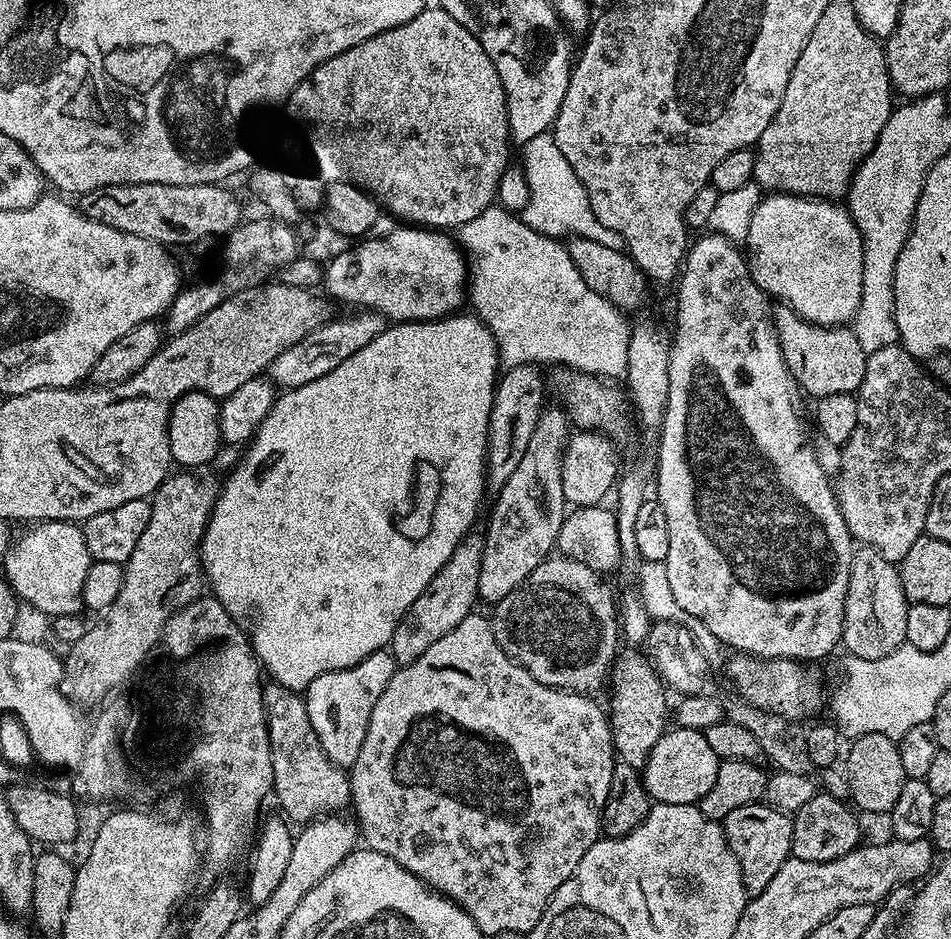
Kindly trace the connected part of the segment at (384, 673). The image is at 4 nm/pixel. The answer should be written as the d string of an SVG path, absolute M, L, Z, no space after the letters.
M381 650L358 662L355 668L327 672L308 684L303 697L306 714L310 714L310 726L314 726L314 734L318 734L326 758L339 768L351 769L358 758L370 714L374 714L374 705L382 698L382 690L386 690L390 678L394 678L397 667L391 651Z

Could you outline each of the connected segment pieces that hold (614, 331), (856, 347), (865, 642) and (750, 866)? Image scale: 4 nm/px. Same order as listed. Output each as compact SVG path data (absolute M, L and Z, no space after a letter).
M493 206L459 228L458 243L470 265L466 296L470 304L472 300L471 311L490 330L504 368L519 364L565 364L565 369L608 380L624 376L631 323L621 309L586 284L567 247L559 239L532 230L517 213Z
M787 306L775 309L774 323L776 335L780 337L782 358L805 393L808 391L812 398L826 394L859 393L862 378L866 374L868 353L862 350L862 342L858 342L851 327L822 328L819 324L802 319L794 309Z
M857 547L852 553L850 586L846 590L843 647L863 660L886 658L886 654L906 641L908 605L899 567L882 558L874 548Z
M757 802L750 806L738 806L738 810L726 814L722 827L730 850L734 850L734 858L738 858L742 882L749 897L762 894L762 890L770 886L770 878L774 878L774 874L778 874L792 856L792 816Z

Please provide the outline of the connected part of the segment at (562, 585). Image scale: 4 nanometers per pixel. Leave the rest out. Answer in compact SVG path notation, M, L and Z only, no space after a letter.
M559 554L543 560L535 570L506 598L491 609L490 619L498 646L511 660L515 660L538 682L551 688L563 688L581 694L595 693L600 683L605 683L618 655L618 604L612 592L600 581L601 573L582 562Z

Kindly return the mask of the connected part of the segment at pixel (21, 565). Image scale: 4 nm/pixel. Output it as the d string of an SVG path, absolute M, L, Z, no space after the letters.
M45 520L25 528L28 529L9 546L8 553L4 556L2 575L7 578L8 584L25 605L28 603L30 607L45 612L45 617L51 618L62 614L77 615L84 608L84 583L93 561L84 541L83 527L71 520Z

